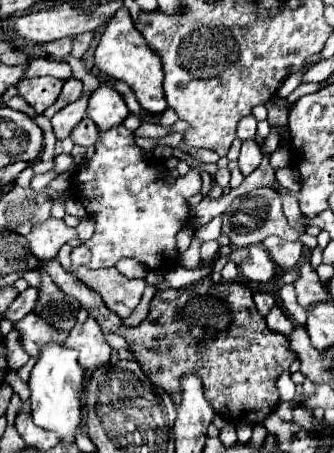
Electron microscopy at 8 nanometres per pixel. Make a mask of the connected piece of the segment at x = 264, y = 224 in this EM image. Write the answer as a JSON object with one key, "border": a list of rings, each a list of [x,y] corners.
{"border":[[[267,186],[255,188],[249,194],[243,194],[243,196],[233,200],[231,212],[227,212],[225,218],[223,218],[223,234],[227,234],[231,244],[237,246],[237,248],[259,244],[267,236],[279,236],[279,238],[285,238],[285,240],[297,240],[297,232],[287,224],[287,218],[283,216],[281,196],[275,190],[267,188]]]}

